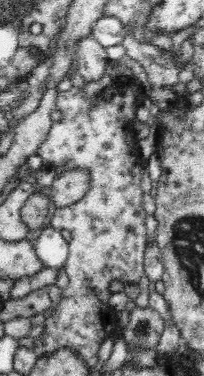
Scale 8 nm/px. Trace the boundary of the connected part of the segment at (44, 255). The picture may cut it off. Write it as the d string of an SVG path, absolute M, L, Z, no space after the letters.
M51 226L42 230L33 246L37 257L47 268L61 269L65 260L67 260L67 240L64 240L60 232Z

